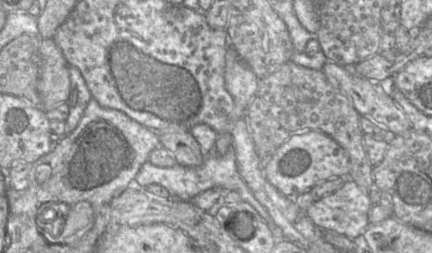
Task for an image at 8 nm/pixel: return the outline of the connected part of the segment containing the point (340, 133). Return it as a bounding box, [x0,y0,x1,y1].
[257,60,373,191]

